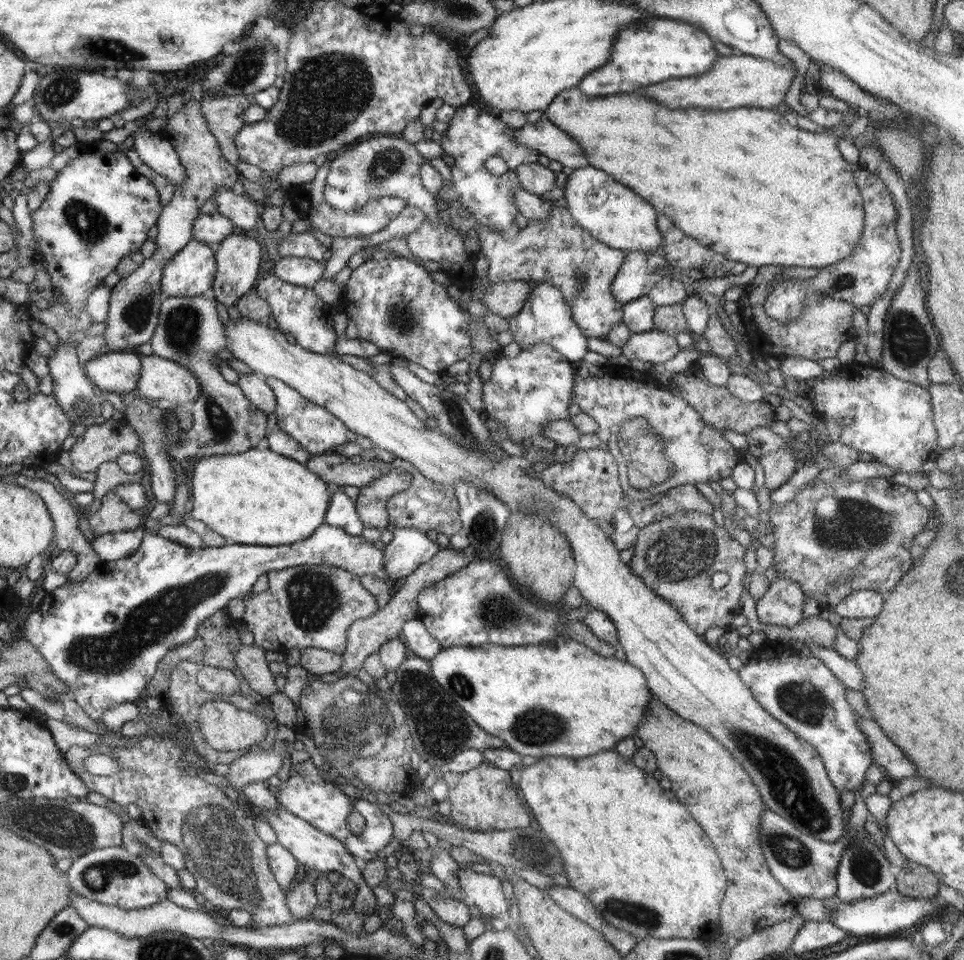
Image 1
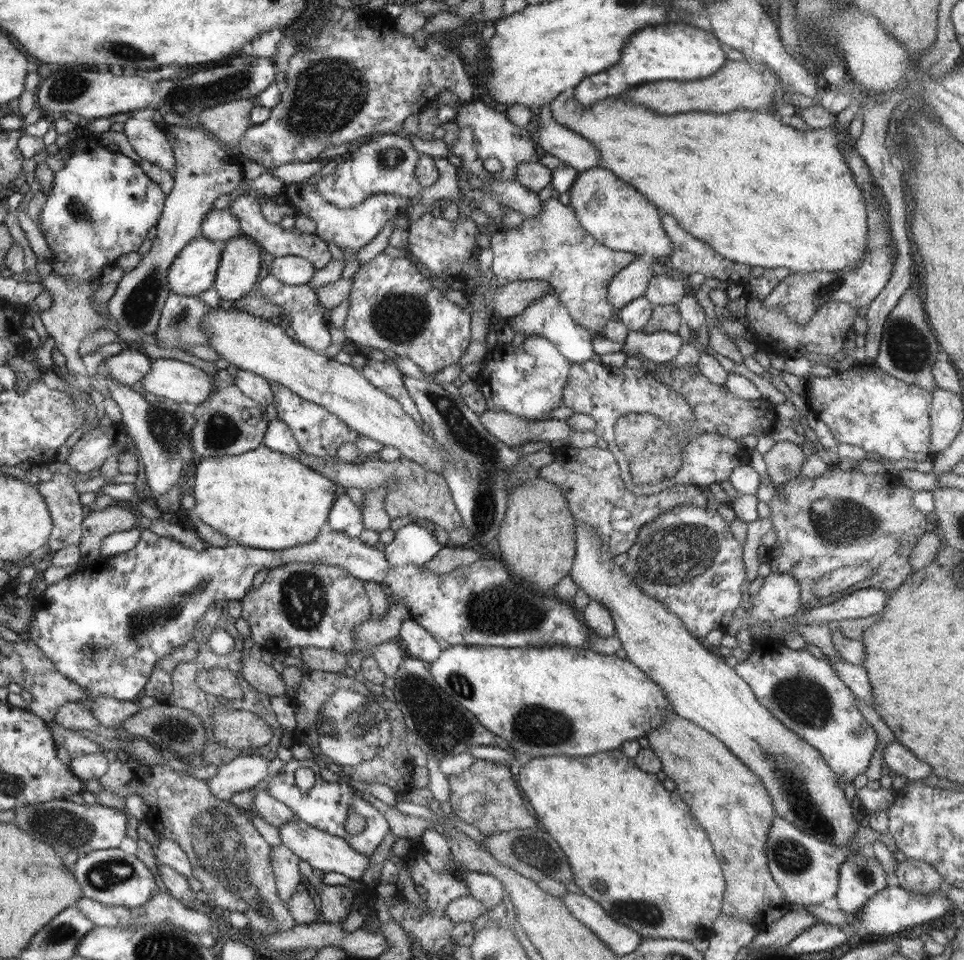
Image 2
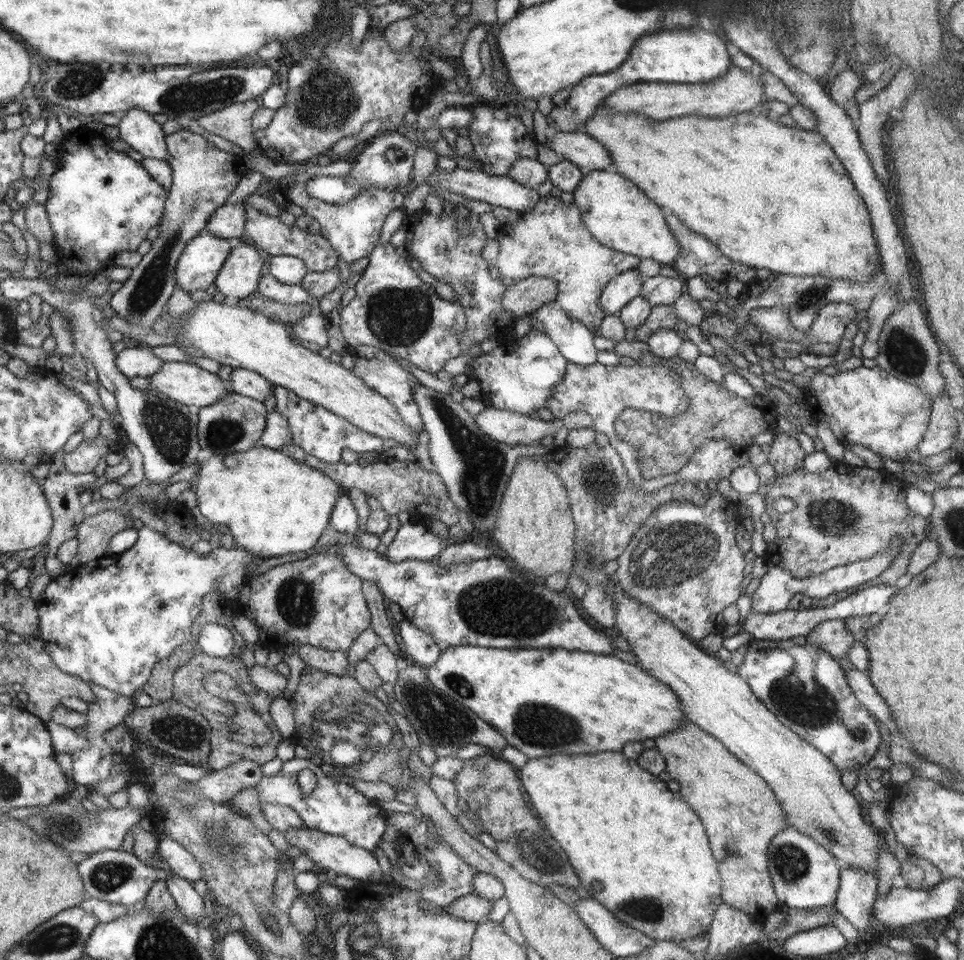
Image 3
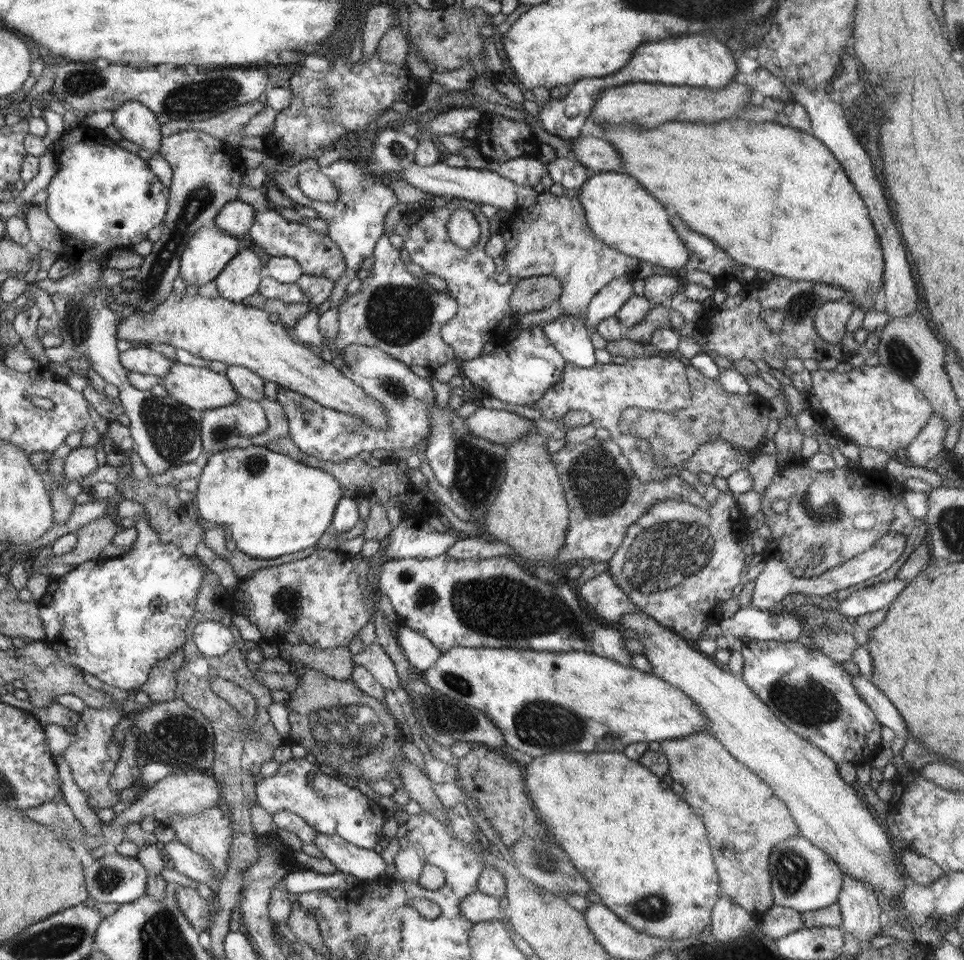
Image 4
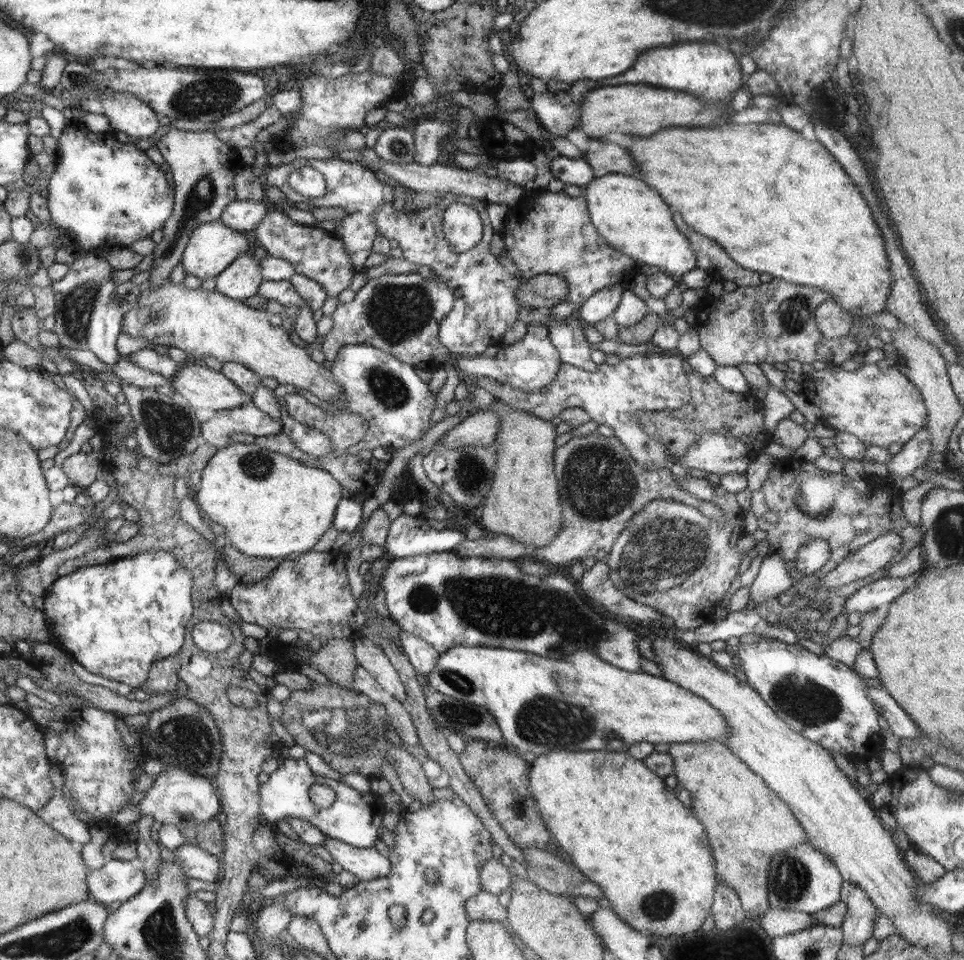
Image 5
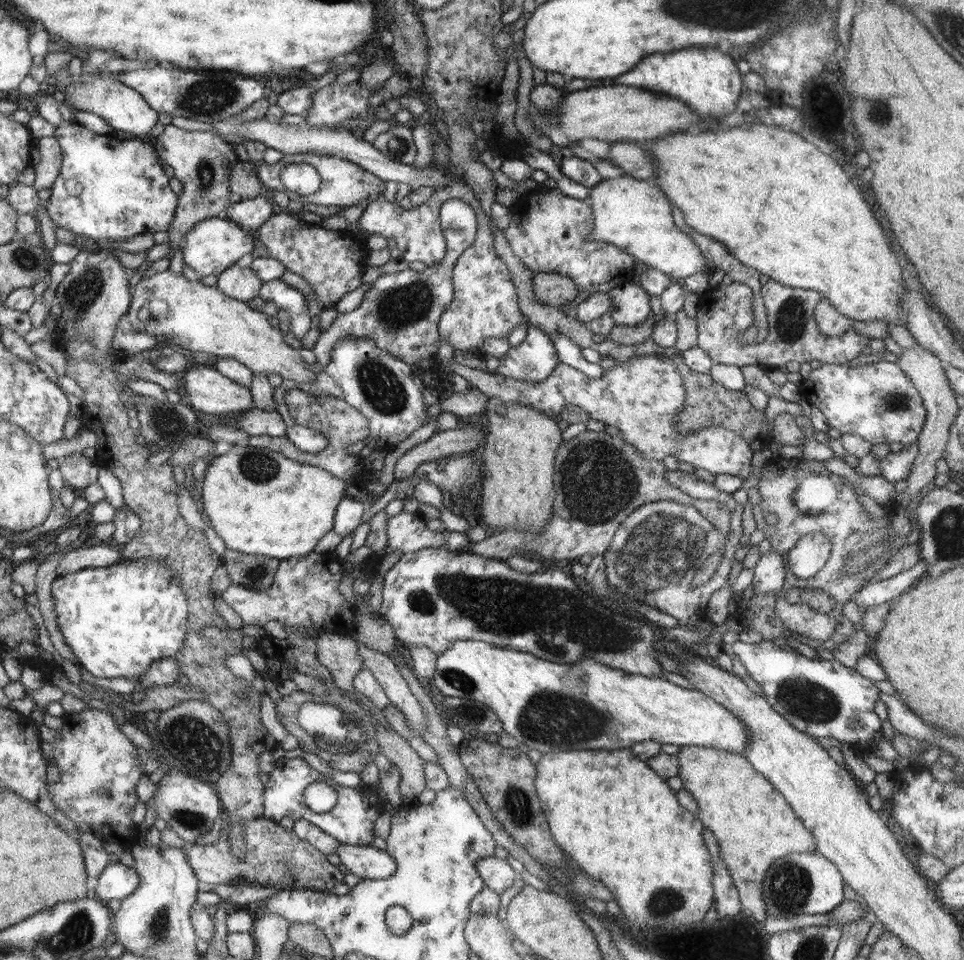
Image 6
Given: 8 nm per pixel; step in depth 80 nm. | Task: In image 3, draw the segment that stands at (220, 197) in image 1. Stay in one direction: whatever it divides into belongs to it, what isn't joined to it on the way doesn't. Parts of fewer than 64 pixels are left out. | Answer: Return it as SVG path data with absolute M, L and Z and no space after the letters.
M243 204L243 206L244 211L246 211L245 236L251 238L254 246L258 247L258 249L266 251L272 257L300 258L305 262L309 272L326 272L338 267L337 262L340 256L338 256L337 250L333 248L333 244L326 240L325 237L318 234L308 234L308 232L300 230L296 225L283 224L280 217L261 213L252 204Z

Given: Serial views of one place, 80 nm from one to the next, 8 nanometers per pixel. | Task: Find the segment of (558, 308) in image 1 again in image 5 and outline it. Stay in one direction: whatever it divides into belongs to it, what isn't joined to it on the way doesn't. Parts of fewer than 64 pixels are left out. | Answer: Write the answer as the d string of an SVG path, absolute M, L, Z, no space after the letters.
M573 315L566 322L552 324L547 327L547 331L564 364L571 364L588 372L597 369L597 364L590 357L592 348L585 337L584 324L578 317Z

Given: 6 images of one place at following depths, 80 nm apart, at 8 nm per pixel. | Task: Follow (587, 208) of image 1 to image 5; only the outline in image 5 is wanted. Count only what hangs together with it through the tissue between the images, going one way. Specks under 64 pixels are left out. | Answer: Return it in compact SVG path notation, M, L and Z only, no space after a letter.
M612 173L594 178L584 188L584 196L590 212L590 222L598 235L612 248L638 261L640 265L658 266L660 271L678 280L696 266L690 240L678 231L673 211L666 202L638 176Z

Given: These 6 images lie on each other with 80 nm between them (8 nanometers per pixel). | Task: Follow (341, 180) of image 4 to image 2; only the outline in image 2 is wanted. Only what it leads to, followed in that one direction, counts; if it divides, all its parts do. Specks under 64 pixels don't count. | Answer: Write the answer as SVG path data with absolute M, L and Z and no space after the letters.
M336 160L324 162L324 166L320 169L320 172L312 176L308 181L294 186L285 184L282 198L291 204L292 207L298 209L299 215L304 215L316 223L316 235L318 237L322 238L328 244L335 244L347 257L355 257L361 248L368 245L382 232L384 227L388 225L388 222L408 210L410 202L406 198L395 195L378 194L370 196L364 203L352 209L335 207L316 192L316 186L326 176L329 176L332 172L336 172L336 166L338 166Z

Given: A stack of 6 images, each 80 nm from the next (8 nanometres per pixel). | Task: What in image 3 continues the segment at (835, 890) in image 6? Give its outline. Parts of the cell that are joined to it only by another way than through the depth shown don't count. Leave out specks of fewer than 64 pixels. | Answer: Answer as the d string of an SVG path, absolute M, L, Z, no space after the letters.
M788 825L781 831L778 831L777 835L773 836L769 844L769 850L769 873L781 906L809 909L814 907L826 907L826 904L834 904L839 889L839 872L844 864L831 852L828 852L826 847L818 844L818 842L811 839L810 836L802 834L802 832L796 830L793 826Z

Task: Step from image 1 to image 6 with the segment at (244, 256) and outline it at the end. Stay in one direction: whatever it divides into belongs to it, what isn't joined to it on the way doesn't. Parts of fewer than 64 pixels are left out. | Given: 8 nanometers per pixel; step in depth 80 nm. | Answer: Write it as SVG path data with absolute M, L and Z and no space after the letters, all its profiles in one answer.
M234 263L228 270L218 275L216 287L236 300L248 302L259 296L263 280L249 266Z

